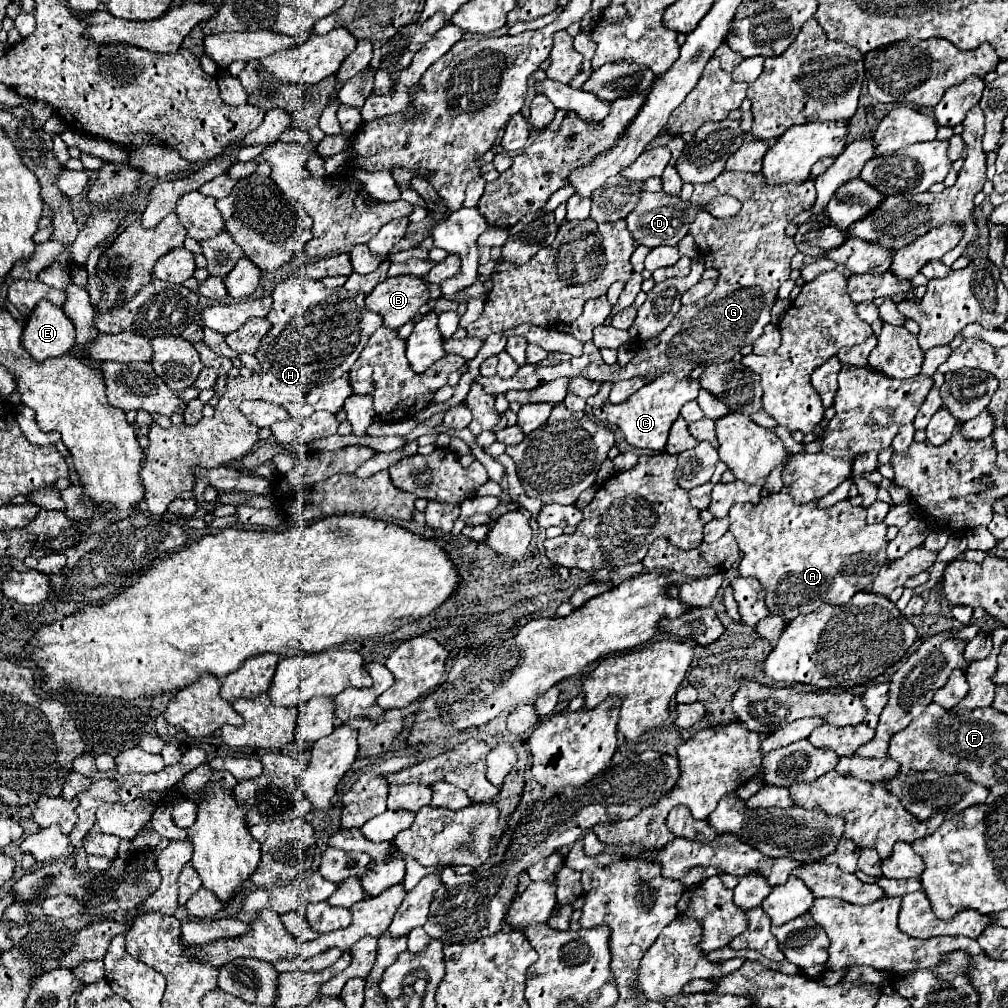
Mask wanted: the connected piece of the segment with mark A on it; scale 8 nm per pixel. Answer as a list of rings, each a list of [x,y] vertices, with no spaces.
[[[776,493],[762,497],[758,505],[738,503],[728,513],[730,527],[728,531],[736,537],[744,557],[738,565],[740,577],[756,577],[766,593],[766,607],[772,615],[780,615],[790,621],[800,613],[810,613],[818,605],[842,605],[854,593],[870,587],[870,581],[876,577],[878,569],[884,565],[886,551],[886,525],[868,525],[866,509],[852,507],[848,501],[840,501],[834,507],[820,511],[814,503],[794,505],[792,497],[786,493]]]

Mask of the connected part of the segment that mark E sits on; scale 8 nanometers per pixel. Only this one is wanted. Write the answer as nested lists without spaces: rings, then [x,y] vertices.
[[[50,301],[38,303],[38,309],[34,309],[22,333],[22,345],[36,361],[70,353],[74,341],[74,323],[62,309],[50,305]]]

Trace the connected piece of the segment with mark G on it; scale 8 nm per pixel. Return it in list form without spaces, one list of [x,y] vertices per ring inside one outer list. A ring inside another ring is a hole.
[[[724,171],[714,181],[706,185],[694,185],[694,193],[690,203],[698,207],[696,219],[690,225],[688,235],[694,237],[698,251],[706,261],[706,267],[714,267],[720,271],[716,287],[702,301],[694,305],[682,305],[674,315],[670,325],[656,337],[646,341],[636,341],[636,353],[628,365],[606,365],[600,357],[600,351],[592,341],[584,343],[584,353],[580,357],[572,357],[554,367],[536,367],[522,365],[518,373],[506,381],[498,375],[494,377],[478,377],[476,381],[486,387],[486,393],[500,395],[510,389],[534,389],[558,377],[584,377],[590,381],[622,381],[632,377],[644,377],[646,381],[654,381],[666,371],[672,371],[676,379],[684,379],[692,369],[712,363],[730,361],[742,347],[752,345],[770,323],[770,307],[776,301],[776,293],[780,283],[790,277],[790,259],[798,251],[794,239],[784,235],[784,229],[804,209],[810,209],[814,203],[814,181],[804,181],[804,185],[778,185],[770,189],[760,173],[740,173],[740,171]],[[720,195],[732,195],[742,203],[738,215],[728,219],[718,219],[708,213],[704,207]]]

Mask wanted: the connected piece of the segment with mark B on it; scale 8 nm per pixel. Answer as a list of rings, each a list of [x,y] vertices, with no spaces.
[[[402,275],[376,285],[366,297],[366,309],[380,313],[384,327],[400,329],[404,323],[414,319],[428,299],[430,295],[424,279]]]

